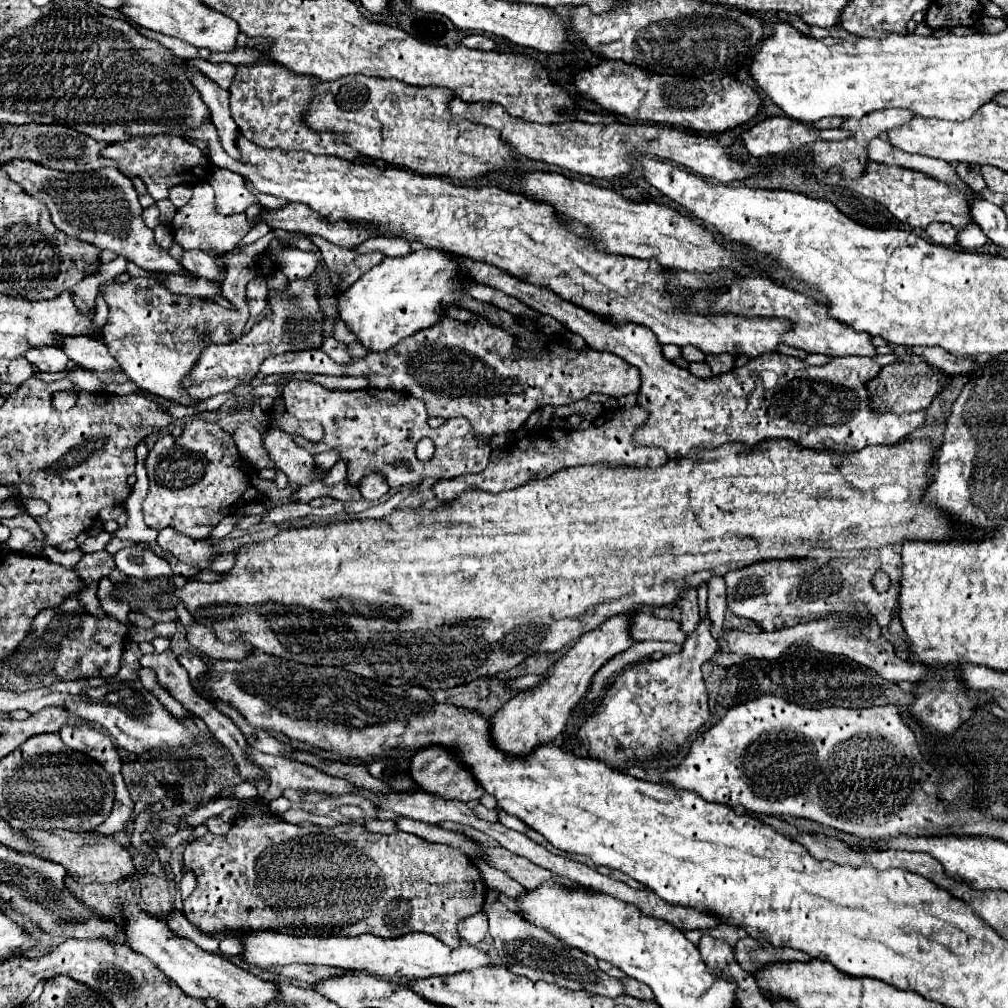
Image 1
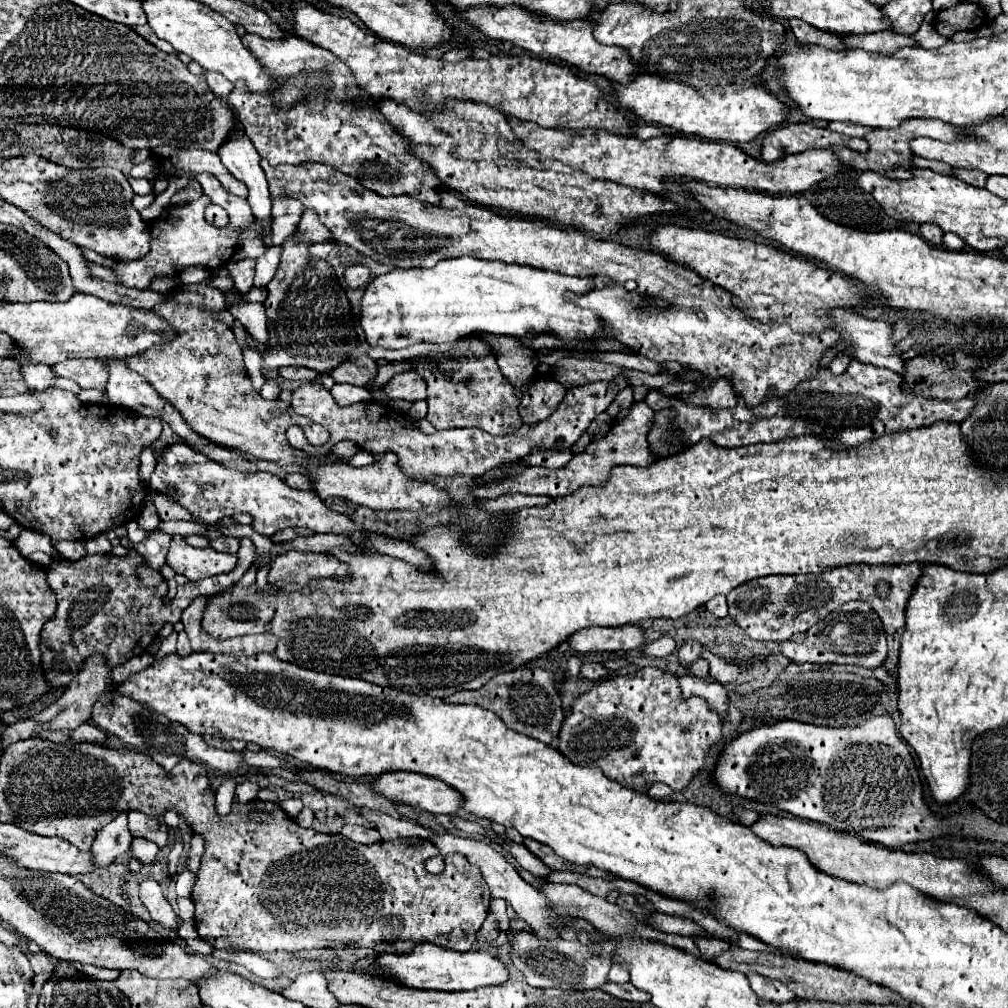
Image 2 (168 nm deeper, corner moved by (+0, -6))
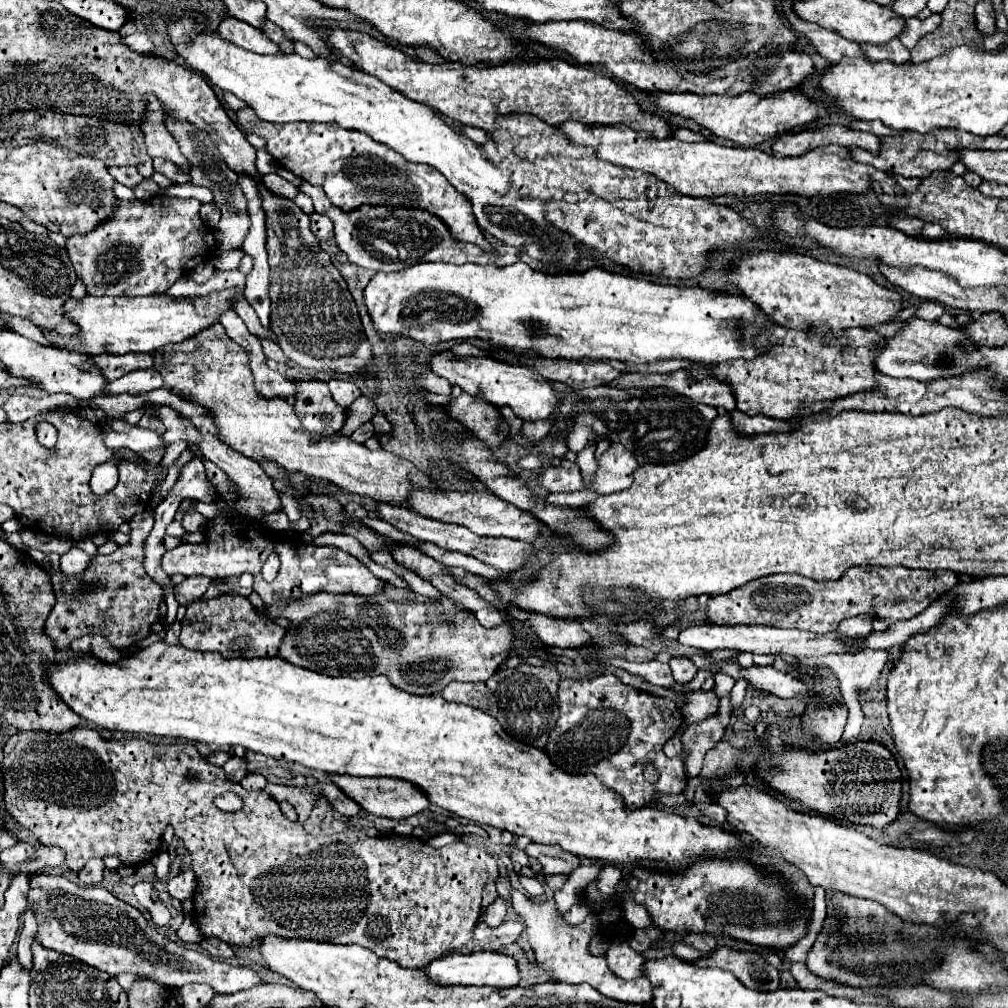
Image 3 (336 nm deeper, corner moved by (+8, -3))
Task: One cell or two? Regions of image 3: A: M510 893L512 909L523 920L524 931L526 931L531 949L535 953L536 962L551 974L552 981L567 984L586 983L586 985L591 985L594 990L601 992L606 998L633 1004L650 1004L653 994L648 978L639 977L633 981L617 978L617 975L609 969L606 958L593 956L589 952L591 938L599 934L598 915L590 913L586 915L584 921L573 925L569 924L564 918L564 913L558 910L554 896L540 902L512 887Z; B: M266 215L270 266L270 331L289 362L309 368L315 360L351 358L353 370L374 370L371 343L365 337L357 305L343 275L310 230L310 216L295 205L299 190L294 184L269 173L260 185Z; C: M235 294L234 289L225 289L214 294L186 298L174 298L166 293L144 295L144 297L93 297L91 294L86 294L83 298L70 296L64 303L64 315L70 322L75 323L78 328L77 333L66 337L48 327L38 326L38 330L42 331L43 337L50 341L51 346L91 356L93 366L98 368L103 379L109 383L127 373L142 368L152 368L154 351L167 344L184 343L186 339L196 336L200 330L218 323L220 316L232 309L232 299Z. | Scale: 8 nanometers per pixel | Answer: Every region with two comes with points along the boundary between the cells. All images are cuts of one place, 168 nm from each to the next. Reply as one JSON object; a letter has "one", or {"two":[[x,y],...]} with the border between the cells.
{"A":"one","B":{"two":[[261,183],[268,191],[280,197],[290,198],[293,201]]},"C":{"two":[[151,353],[128,352],[114,354],[104,352],[91,356]]}}

